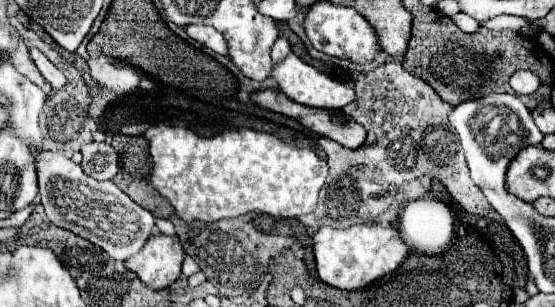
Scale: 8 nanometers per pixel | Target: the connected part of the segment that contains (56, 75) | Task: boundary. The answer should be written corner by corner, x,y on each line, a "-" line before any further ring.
32,47
30,49
30,59
34,61
34,65
42,73
42,77
52,85
52,89
62,89
64,87
64,81
66,81
64,73
56,65
52,65
42,51
38,51
36,47

